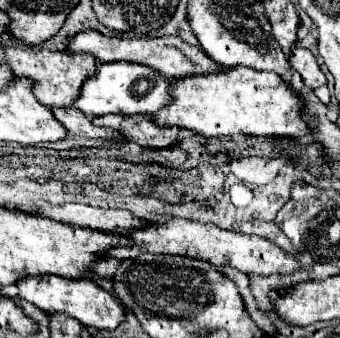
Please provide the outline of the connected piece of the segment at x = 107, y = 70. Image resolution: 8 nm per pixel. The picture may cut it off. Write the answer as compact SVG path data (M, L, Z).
M99 63L99 71L95 77L87 79L81 91L81 97L75 101L75 109L81 109L87 117L99 117L107 113L119 115L153 115L161 107L167 107L173 101L171 81L153 71L151 67L139 63Z

